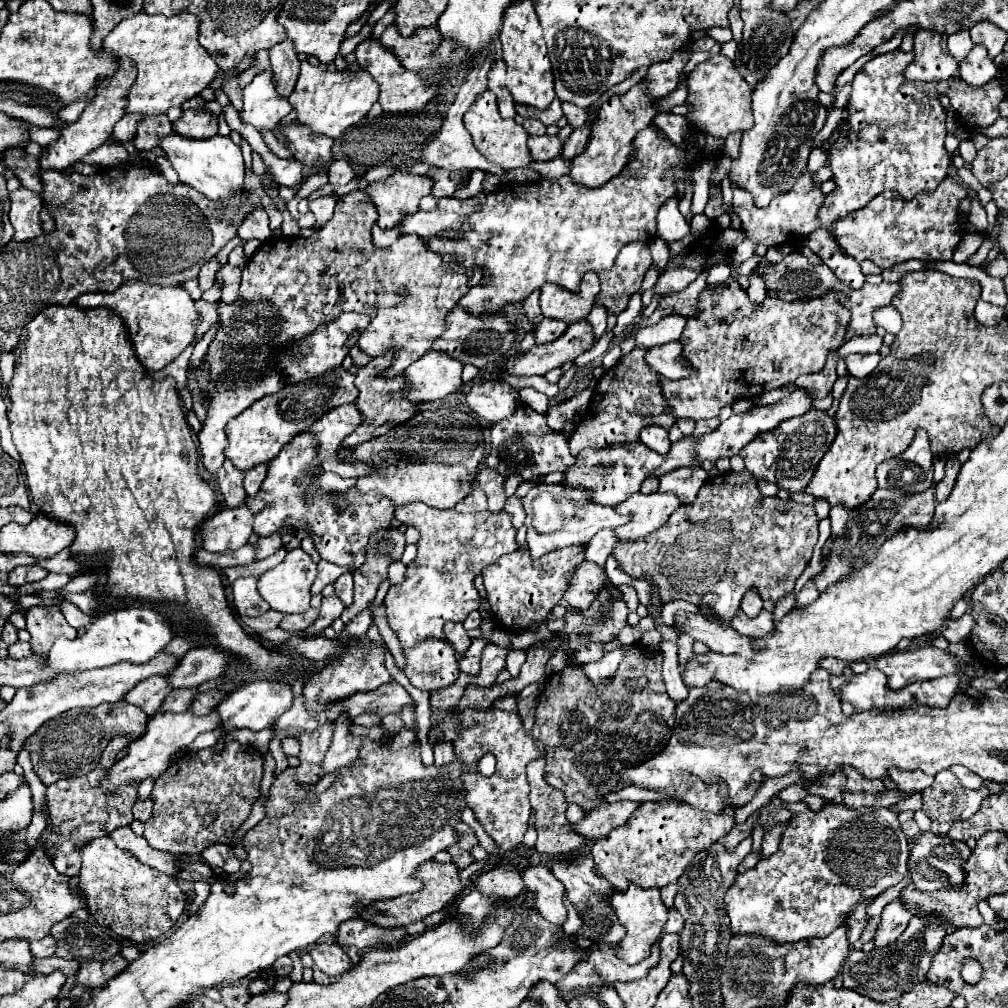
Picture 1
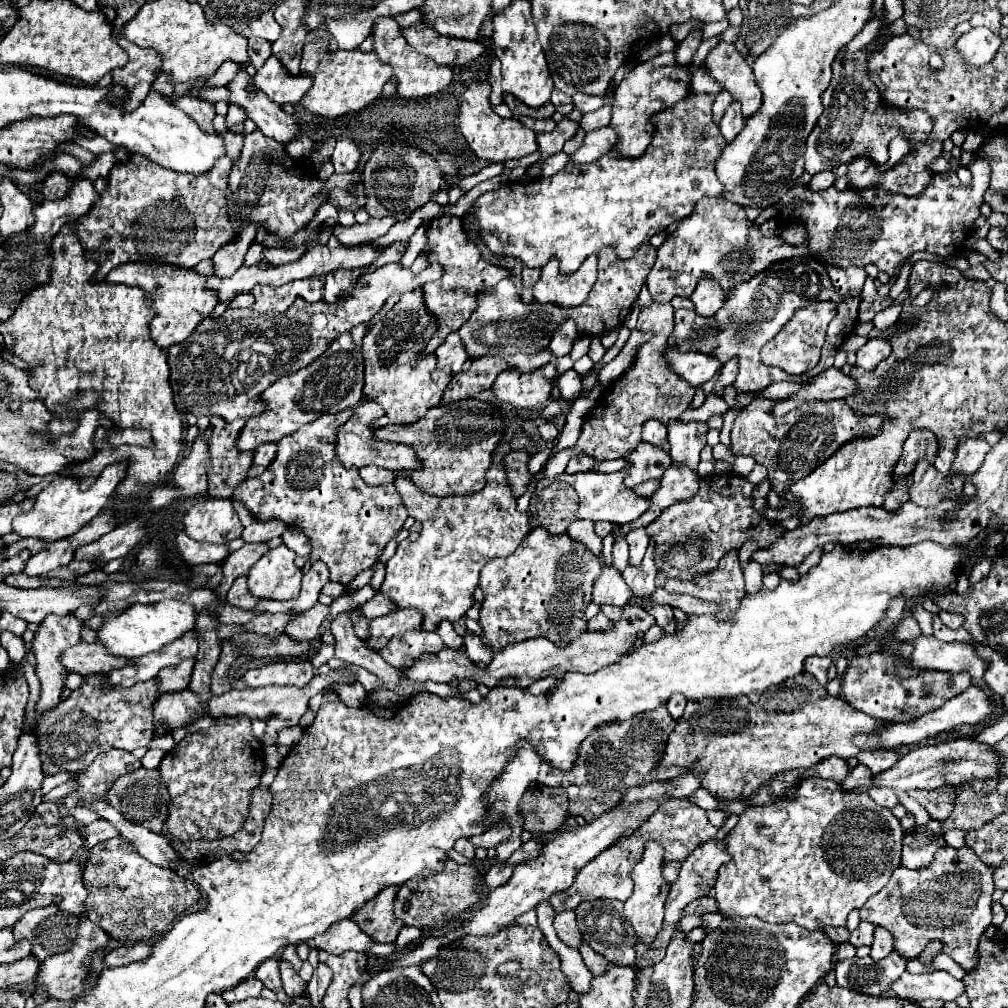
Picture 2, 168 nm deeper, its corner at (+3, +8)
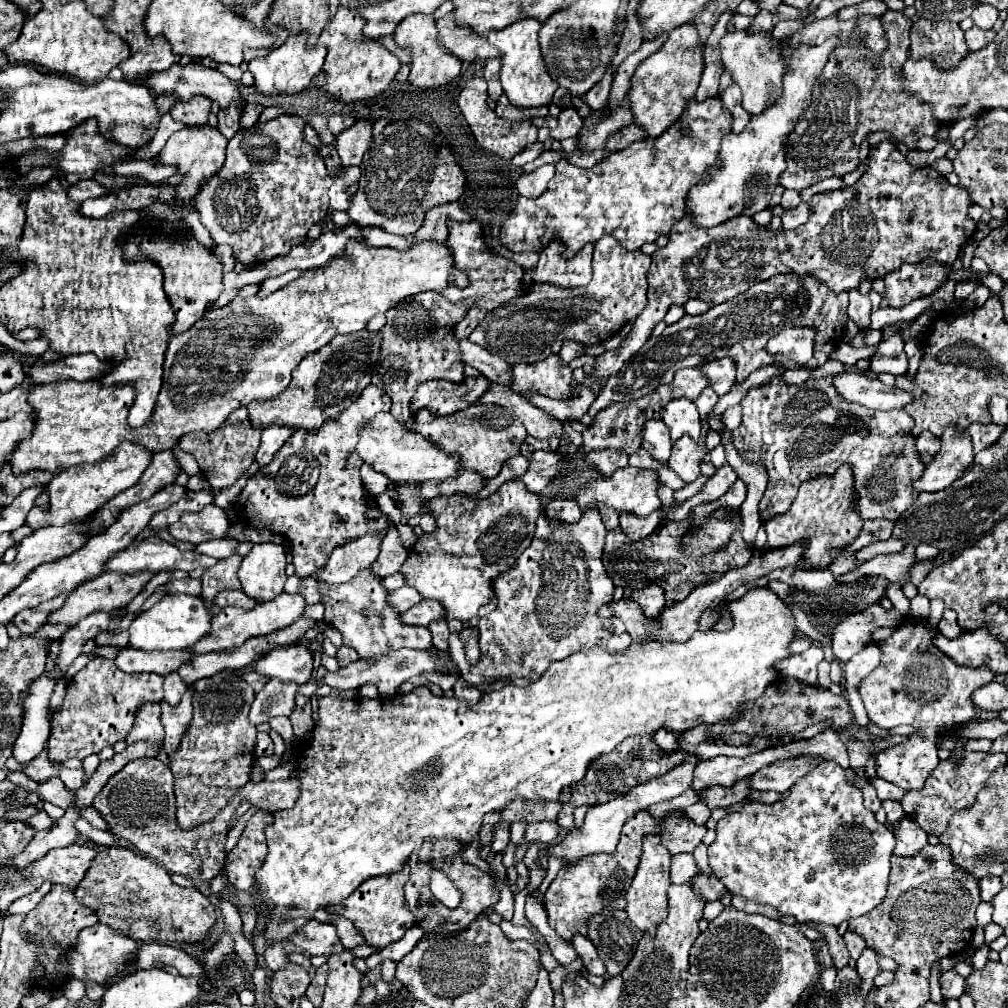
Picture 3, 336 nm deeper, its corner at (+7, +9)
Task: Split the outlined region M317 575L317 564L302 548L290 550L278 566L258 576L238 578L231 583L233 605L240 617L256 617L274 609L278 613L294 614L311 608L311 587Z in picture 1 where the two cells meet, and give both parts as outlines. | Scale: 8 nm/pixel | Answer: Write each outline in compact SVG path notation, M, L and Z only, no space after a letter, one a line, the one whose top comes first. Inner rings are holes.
M302 548L290 550L284 561L278 566L261 574L258 580L258 592L267 602L269 609L278 613L294 614L307 612L311 608L311 587L317 575L317 564Z
M247 576L231 583L233 605L240 617L260 616L269 609L269 605L258 592L258 580L258 576Z

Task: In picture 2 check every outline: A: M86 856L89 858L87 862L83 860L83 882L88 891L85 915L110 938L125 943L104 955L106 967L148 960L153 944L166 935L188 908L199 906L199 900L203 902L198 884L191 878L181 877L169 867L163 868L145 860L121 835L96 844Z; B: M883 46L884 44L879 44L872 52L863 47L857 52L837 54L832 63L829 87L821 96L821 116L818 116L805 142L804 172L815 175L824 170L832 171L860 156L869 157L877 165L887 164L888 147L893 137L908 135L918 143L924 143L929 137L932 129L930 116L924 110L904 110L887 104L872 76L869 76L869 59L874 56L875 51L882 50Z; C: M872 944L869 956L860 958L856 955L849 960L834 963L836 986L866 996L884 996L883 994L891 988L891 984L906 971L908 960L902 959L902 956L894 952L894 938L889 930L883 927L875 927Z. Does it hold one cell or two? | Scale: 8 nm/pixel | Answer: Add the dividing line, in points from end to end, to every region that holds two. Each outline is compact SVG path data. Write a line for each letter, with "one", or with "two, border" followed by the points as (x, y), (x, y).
A: two, border (125, 944), (136, 941), (145, 941), (152, 944)
B: one
C: two, border (893, 951), (882, 959), (876, 960), (869, 956)

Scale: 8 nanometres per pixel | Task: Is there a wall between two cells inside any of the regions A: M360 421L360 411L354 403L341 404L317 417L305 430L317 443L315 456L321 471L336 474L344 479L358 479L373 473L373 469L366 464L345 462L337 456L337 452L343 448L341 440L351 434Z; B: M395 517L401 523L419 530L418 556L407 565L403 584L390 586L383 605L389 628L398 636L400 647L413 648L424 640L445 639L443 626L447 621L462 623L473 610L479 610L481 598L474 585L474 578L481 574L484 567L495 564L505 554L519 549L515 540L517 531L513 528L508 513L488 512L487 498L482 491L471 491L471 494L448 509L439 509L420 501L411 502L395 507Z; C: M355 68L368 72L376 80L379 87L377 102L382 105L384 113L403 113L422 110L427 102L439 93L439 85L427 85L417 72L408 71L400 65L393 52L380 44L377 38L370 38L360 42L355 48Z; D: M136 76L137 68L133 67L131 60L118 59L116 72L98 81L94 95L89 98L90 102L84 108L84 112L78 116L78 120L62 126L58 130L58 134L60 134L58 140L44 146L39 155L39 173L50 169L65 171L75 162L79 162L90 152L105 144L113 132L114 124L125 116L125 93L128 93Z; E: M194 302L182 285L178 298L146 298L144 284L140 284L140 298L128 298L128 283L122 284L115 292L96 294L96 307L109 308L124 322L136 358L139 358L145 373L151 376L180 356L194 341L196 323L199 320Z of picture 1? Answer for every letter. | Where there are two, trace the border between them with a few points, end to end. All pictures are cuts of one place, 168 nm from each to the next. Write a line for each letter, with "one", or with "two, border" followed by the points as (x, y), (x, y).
A: one
B: one
C: one
D: one
E: one

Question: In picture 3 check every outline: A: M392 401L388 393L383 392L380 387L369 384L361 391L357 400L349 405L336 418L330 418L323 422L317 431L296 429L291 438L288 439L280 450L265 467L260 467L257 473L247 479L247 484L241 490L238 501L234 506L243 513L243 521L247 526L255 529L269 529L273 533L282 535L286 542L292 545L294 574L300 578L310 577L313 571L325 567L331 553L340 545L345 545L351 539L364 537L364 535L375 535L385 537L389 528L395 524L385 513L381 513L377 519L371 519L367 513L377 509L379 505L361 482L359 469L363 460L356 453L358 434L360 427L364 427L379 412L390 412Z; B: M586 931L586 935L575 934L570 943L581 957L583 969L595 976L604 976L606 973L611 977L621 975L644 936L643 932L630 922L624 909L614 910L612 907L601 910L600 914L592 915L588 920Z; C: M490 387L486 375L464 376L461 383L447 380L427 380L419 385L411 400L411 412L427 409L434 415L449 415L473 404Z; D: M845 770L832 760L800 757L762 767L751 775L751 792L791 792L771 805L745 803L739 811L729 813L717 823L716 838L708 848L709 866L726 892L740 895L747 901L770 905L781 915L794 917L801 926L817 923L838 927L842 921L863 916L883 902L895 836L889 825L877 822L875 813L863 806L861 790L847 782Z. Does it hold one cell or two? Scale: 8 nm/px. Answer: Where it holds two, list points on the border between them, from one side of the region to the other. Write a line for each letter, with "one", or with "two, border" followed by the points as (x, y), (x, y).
A: one
B: two, border (586, 935), (604, 964), (606, 972)
C: one
D: two, border (823, 759), (812, 771), (799, 779), (789, 789)

